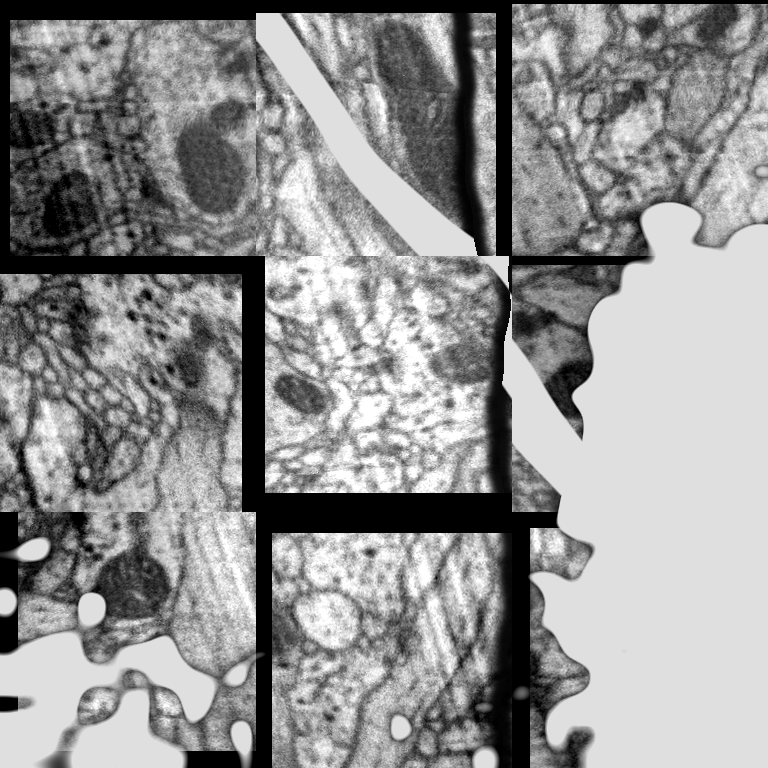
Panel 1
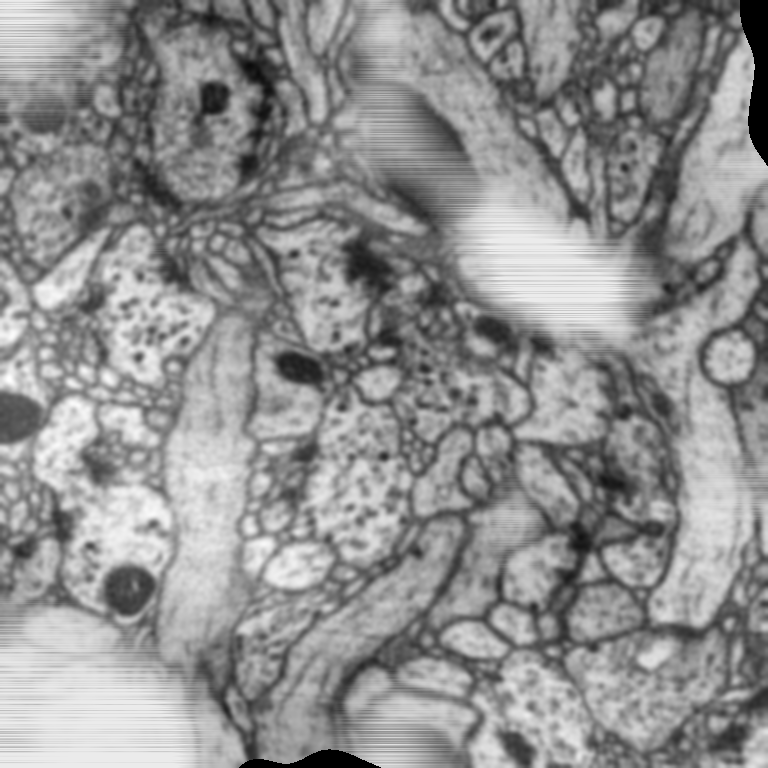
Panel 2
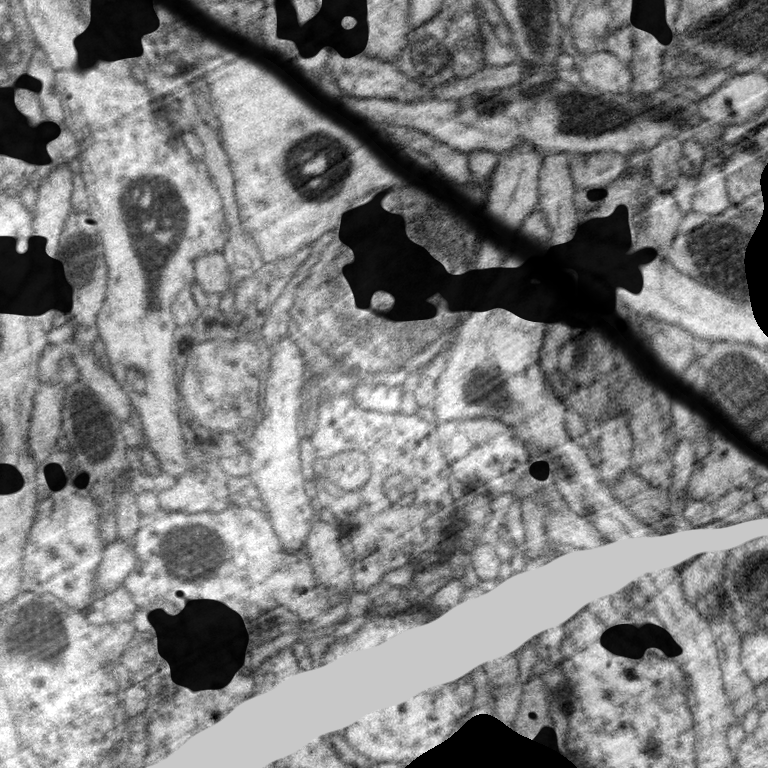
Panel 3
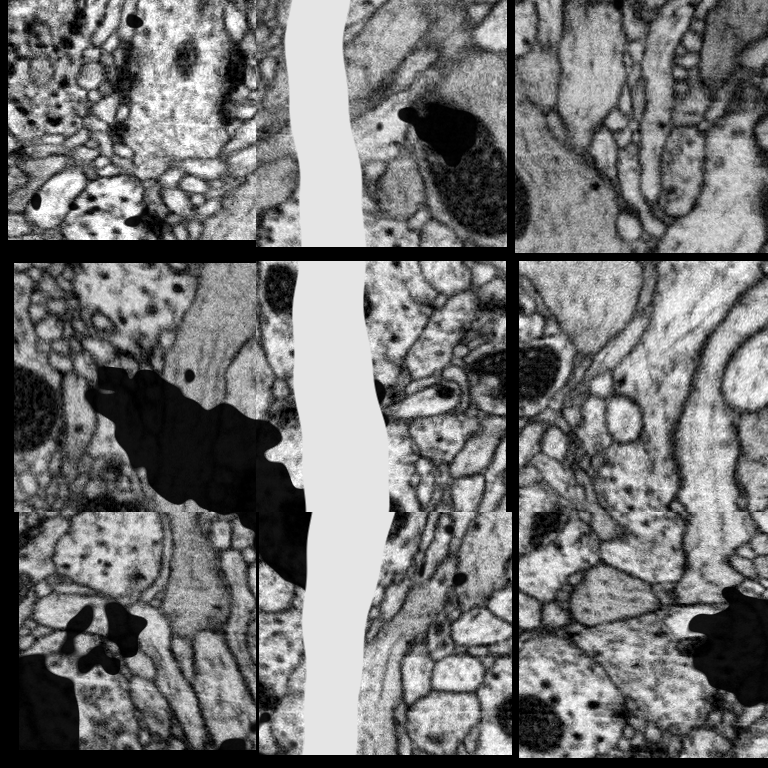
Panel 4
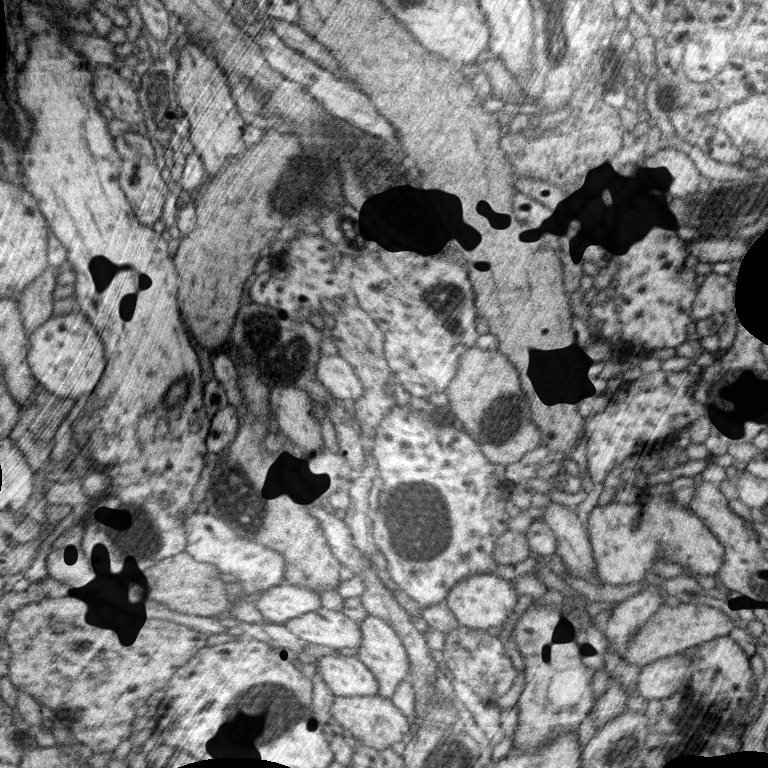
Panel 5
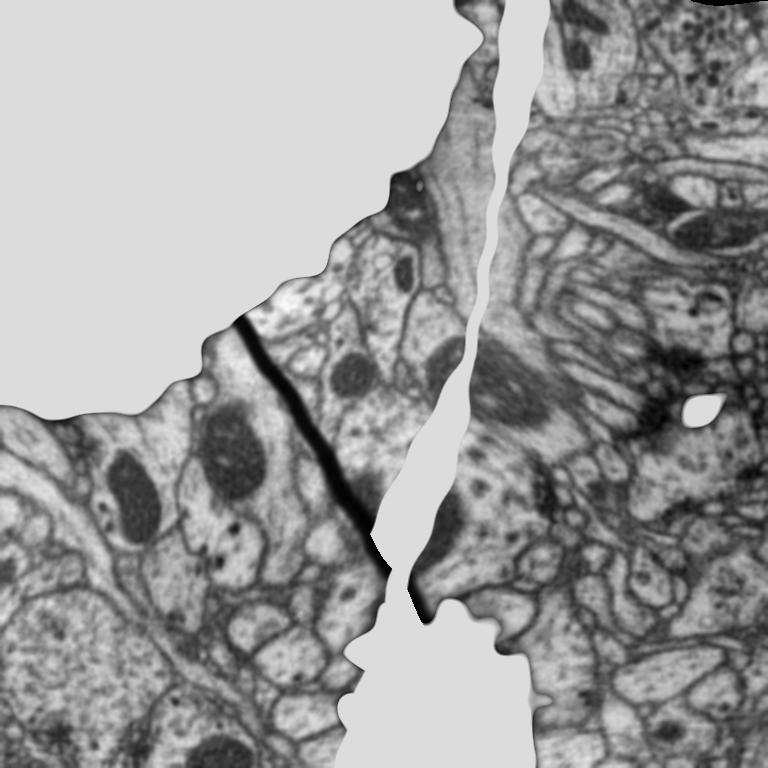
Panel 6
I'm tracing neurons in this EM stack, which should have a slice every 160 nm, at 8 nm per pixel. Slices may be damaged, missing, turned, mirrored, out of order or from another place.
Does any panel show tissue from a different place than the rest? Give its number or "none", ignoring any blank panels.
3

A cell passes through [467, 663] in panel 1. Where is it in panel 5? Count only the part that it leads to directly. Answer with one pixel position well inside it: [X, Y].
[246, 488]

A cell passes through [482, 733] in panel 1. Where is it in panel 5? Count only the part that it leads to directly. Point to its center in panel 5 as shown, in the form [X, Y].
[345, 676]

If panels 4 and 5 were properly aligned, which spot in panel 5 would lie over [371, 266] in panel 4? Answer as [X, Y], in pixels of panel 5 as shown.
[421, 263]

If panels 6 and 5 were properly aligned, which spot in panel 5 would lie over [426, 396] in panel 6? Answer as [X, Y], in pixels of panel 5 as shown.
[472, 431]

